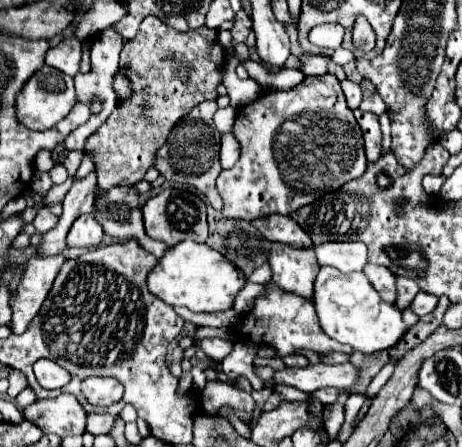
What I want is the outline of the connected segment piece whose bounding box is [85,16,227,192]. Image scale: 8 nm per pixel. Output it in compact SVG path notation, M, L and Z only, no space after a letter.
M155 16L143 18L137 36L127 40L121 50L119 70L131 82L131 96L117 100L111 118L87 138L85 146L85 152L93 156L101 192L115 184L133 186L145 178L147 170L155 164L159 146L165 144L173 126L199 102L217 100L225 58L227 52L215 28L201 26L199 30L179 32Z

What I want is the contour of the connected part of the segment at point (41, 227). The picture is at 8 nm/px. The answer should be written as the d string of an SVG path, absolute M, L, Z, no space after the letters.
M41 208L39 214L37 214L35 220L33 220L33 226L35 226L35 232L37 232L37 234L45 234L45 232L51 230L55 224L57 224L57 216L53 216L53 214L51 214L49 210L45 210L45 208Z

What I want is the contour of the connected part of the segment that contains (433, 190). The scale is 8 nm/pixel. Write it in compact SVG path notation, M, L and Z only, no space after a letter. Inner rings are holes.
M425 176L423 178L423 188L427 194L439 194L445 178L443 176Z

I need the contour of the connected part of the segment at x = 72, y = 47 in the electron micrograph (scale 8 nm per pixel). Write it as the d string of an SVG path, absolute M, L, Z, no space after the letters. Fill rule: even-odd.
M75 36L61 40L57 46L47 50L45 64L55 66L67 76L75 76L81 70L81 42Z

